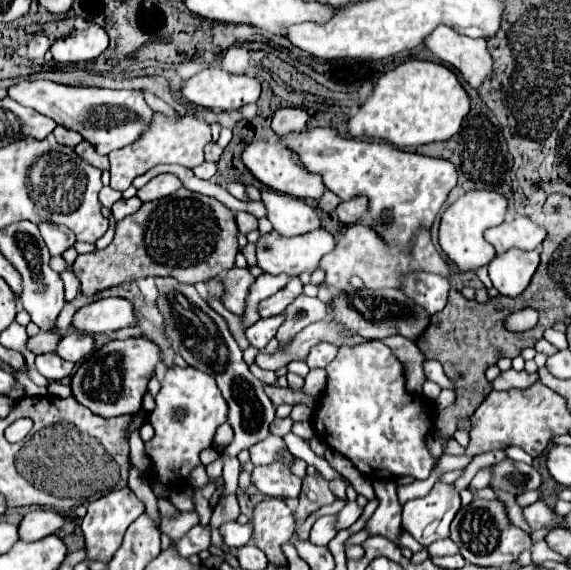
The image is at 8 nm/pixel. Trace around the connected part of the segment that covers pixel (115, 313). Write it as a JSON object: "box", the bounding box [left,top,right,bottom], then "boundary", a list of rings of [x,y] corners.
{"box":[73,297,137,333],"boundary":[[[121,297],[99,299],[81,307],[73,317],[73,327],[85,333],[111,333],[117,329],[133,327],[137,323],[135,307]]]}

